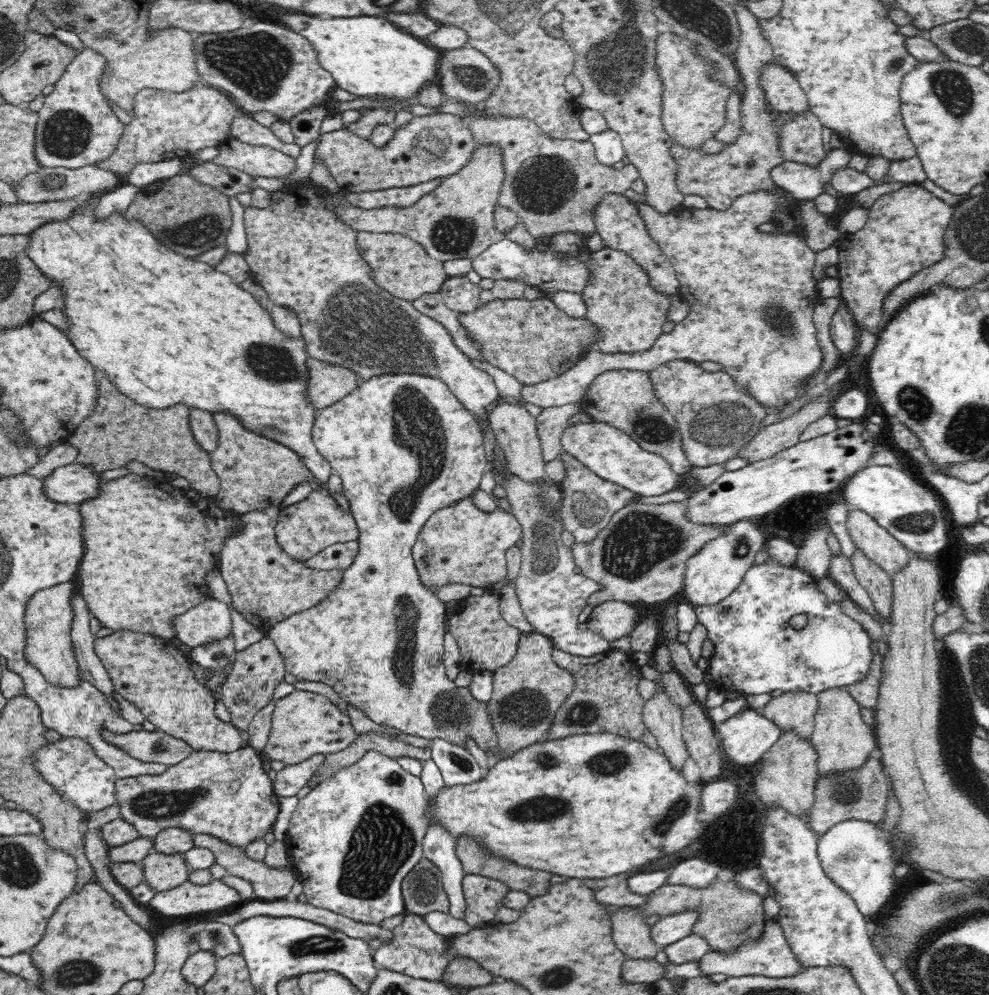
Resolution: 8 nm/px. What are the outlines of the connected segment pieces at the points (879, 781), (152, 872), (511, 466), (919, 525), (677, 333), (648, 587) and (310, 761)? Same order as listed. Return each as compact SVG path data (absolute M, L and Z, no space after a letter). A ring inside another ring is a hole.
M870 758L862 768L851 772L838 772L830 776L817 776L816 802L810 812L809 828L817 835L826 834L836 824L848 820L862 820L880 826L886 818L891 786L881 763Z
M150 852L145 857L142 857L138 862L143 872L145 883L155 893L174 888L176 885L182 884L187 880L190 869L184 862L183 853L180 854L162 854Z
M504 403L488 415L492 431L494 431L498 448L504 454L506 466L513 476L530 485L542 485L547 480L542 448L538 440L537 421L524 407Z
M870 465L854 473L840 489L842 501L849 508L865 512L918 559L935 562L940 550L947 546L951 529L946 525L948 508L941 496L912 471Z
M774 184L769 189L741 194L723 211L710 206L702 209L696 204L689 204L677 212L664 215L655 212L649 203L637 204L649 235L674 267L680 281L680 296L690 307L688 316L675 323L668 334L662 333L648 352L600 354L595 349L590 350L564 374L536 384L523 384L520 389L523 401L543 409L580 404L587 388L601 372L618 369L648 372L667 360L685 360L696 364L710 360L720 364L721 371L734 381L735 386L763 406L768 413L782 412L817 384L816 379L810 381L810 378L820 372L824 360L813 321L814 309L818 308L821 300L816 288L820 279L813 272L815 252L807 245L802 234L760 231L762 224L774 222L774 216L780 210L792 208L797 203L798 199L792 193Z
M632 502L624 508L618 509L612 516L610 517L610 522L605 524L601 529L598 529L598 532L587 541L574 541L571 545L570 550L574 556L575 565L582 569L582 574L590 577L594 581L598 581L600 585L602 585L602 590L600 592L596 592L596 594L592 594L590 596L589 602L596 606L598 603L605 601L606 599L616 599L617 601L624 601L627 603L631 602L646 602L648 604L654 604L655 602L666 601L669 598L672 598L674 594L678 594L680 592L680 588L682 588L682 584L684 584L685 577L685 568L688 560L692 558L691 556L698 552L698 549L707 541L712 540L714 537L717 537L724 529L724 525L710 525L706 524L706 526L699 526L699 524L694 524L690 522L685 517L685 502L672 502L670 504L664 504L663 506L644 506L644 504L637 504L636 502Z
M316 753L296 764L287 764L280 771L273 772L273 787L278 796L294 796L316 773L326 760L326 753Z

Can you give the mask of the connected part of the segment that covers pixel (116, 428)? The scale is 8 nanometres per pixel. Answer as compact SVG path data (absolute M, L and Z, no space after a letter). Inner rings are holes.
M102 372L97 373L96 382L98 404L94 408L94 416L86 418L67 440L78 448L78 464L99 474L122 468L128 460L138 460L165 473L181 474L202 498L216 499L221 482L211 466L209 454L198 447L192 435L188 405L176 403L166 408L150 408L126 396Z

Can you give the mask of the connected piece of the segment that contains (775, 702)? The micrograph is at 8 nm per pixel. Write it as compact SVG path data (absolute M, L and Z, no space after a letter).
M785 692L782 696L773 697L771 702L760 713L768 720L774 721L783 732L795 732L798 738L811 742L812 734L814 734L814 716L819 711L818 695L808 692Z

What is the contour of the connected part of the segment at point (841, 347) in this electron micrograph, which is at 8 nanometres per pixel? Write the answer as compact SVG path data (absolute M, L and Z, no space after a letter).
M844 303L840 304L840 308L832 316L830 336L842 357L848 358L853 355L856 346L858 346L856 342L858 340L858 328L854 324L853 315Z

